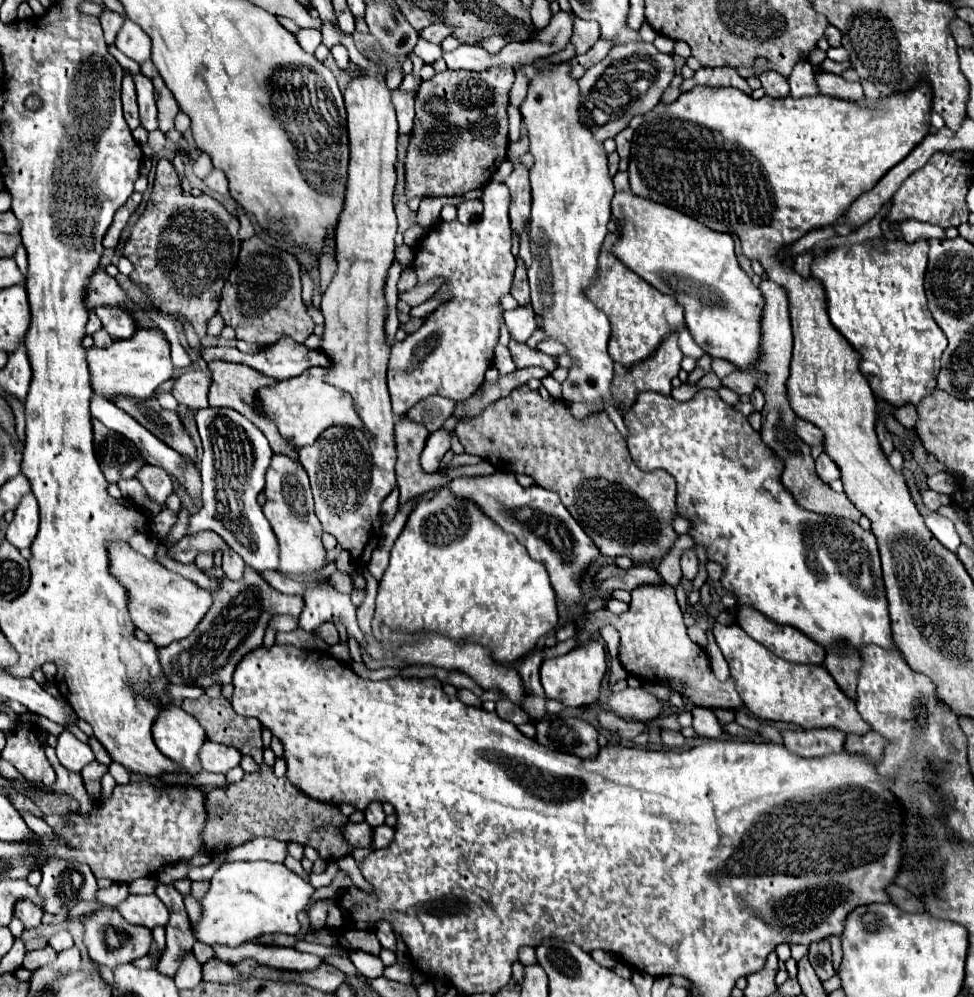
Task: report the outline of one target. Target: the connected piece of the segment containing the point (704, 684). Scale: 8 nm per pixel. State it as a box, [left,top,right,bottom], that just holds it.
[576,582,742,708]

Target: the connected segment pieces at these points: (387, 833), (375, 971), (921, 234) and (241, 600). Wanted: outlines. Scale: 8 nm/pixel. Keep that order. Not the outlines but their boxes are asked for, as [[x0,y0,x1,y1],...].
[[372,824,394,848],[350,950,386,979],[900,220,946,244],[158,566,304,688]]

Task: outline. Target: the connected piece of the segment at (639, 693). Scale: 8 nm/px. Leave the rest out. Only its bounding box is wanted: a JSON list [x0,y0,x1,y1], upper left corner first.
[608,686,662,722]

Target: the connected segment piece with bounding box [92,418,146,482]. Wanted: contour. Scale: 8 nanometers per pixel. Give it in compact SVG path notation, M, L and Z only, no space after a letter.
M92 420L94 428L94 452L108 482L122 478L134 478L136 472L146 464L130 440L122 434L108 430L100 420Z

